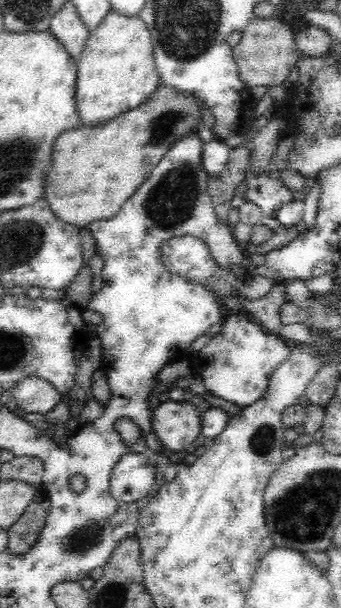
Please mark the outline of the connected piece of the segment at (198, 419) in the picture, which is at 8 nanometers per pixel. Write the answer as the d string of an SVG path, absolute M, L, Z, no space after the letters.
M168 401L152 415L152 431L160 437L164 449L184 451L202 435L202 409L194 403Z

